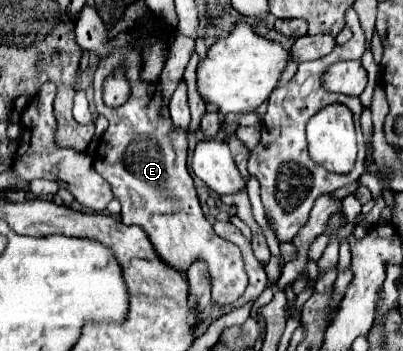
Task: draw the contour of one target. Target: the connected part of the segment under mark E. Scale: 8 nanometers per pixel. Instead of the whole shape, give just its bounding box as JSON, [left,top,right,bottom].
[93,46,247,304]

